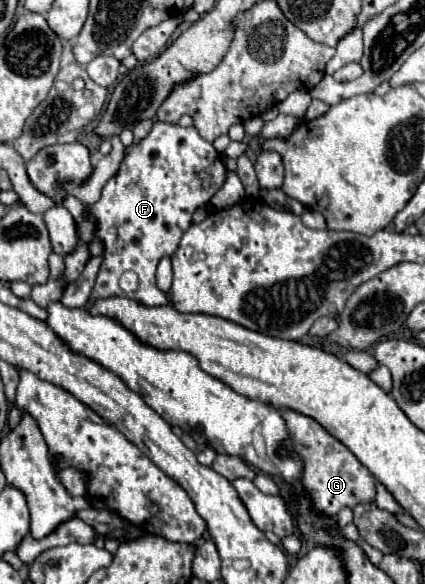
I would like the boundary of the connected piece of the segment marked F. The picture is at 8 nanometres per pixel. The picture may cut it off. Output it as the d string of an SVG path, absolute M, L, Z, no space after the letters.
M156 121L150 135L144 141L126 147L126 157L118 173L104 185L100 201L92 205L92 211L88 205L84 207L86 215L88 213L96 215L98 237L104 243L104 263L92 287L90 301L120 297L123 290L128 299L134 299L142 305L170 305L168 295L156 287L156 279L154 279L156 265L162 257L166 255L170 257L178 249L180 237L192 223L194 209L198 205L206 205L212 199L212 195L222 187L224 179L226 179L226 167L218 151L212 147L212 143L202 139L194 127L180 127L180 125L168 125Z

